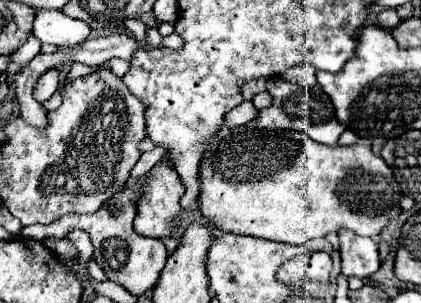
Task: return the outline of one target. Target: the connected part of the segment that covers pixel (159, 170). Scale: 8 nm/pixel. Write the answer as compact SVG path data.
M164 162L156 164L148 172L148 180L146 180L146 184L142 188L142 198L138 202L138 214L136 214L136 220L134 220L136 234L146 236L146 238L158 238L158 240L176 236L174 228L176 228L176 222L178 222L178 218L182 214L182 208L180 208L182 194L184 194L184 186L178 180L176 170L168 168Z

